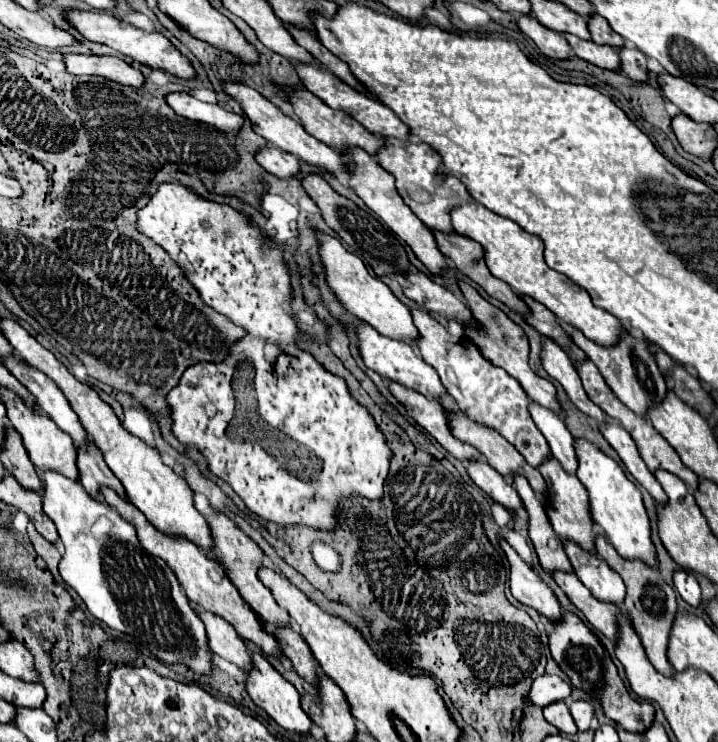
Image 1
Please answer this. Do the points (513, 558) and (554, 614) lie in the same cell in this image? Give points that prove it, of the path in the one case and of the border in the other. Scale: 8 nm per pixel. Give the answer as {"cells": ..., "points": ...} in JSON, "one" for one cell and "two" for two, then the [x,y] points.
{"cells":"one","points":[[525,585],[547,600]]}

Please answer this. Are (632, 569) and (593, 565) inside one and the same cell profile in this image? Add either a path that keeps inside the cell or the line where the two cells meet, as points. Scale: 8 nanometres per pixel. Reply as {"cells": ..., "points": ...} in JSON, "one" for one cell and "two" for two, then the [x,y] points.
{"cells":"two","points":[[595,553],[622,577],[626,585],[626,597],[622,606]]}

